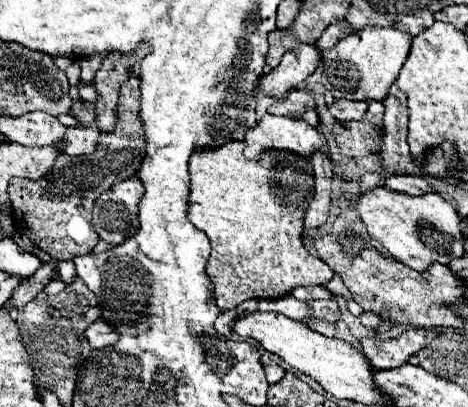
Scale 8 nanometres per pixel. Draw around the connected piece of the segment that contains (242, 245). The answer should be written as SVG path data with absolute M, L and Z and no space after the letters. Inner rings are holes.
M230 141L218 149L200 149L192 155L190 159L190 177L192 177L192 183L190 183L190 209L188 209L188 217L190 221L206 233L206 237L210 239L210 245L212 245L212 253L210 253L210 259L206 263L206 275L210 277L212 285L214 285L214 299L216 299L216 305L218 309L236 309L240 303L248 301L248 299L278 299L278 297L284 297L288 295L292 289L300 287L300 285L326 285L334 271L318 257L310 255L304 245L302 245L302 217L314 197L314 173L312 173L312 165L308 159L304 157L294 157L292 153L286 155L286 163L278 163L278 159L260 159L260 161L250 161L244 157L244 143L242 141Z

